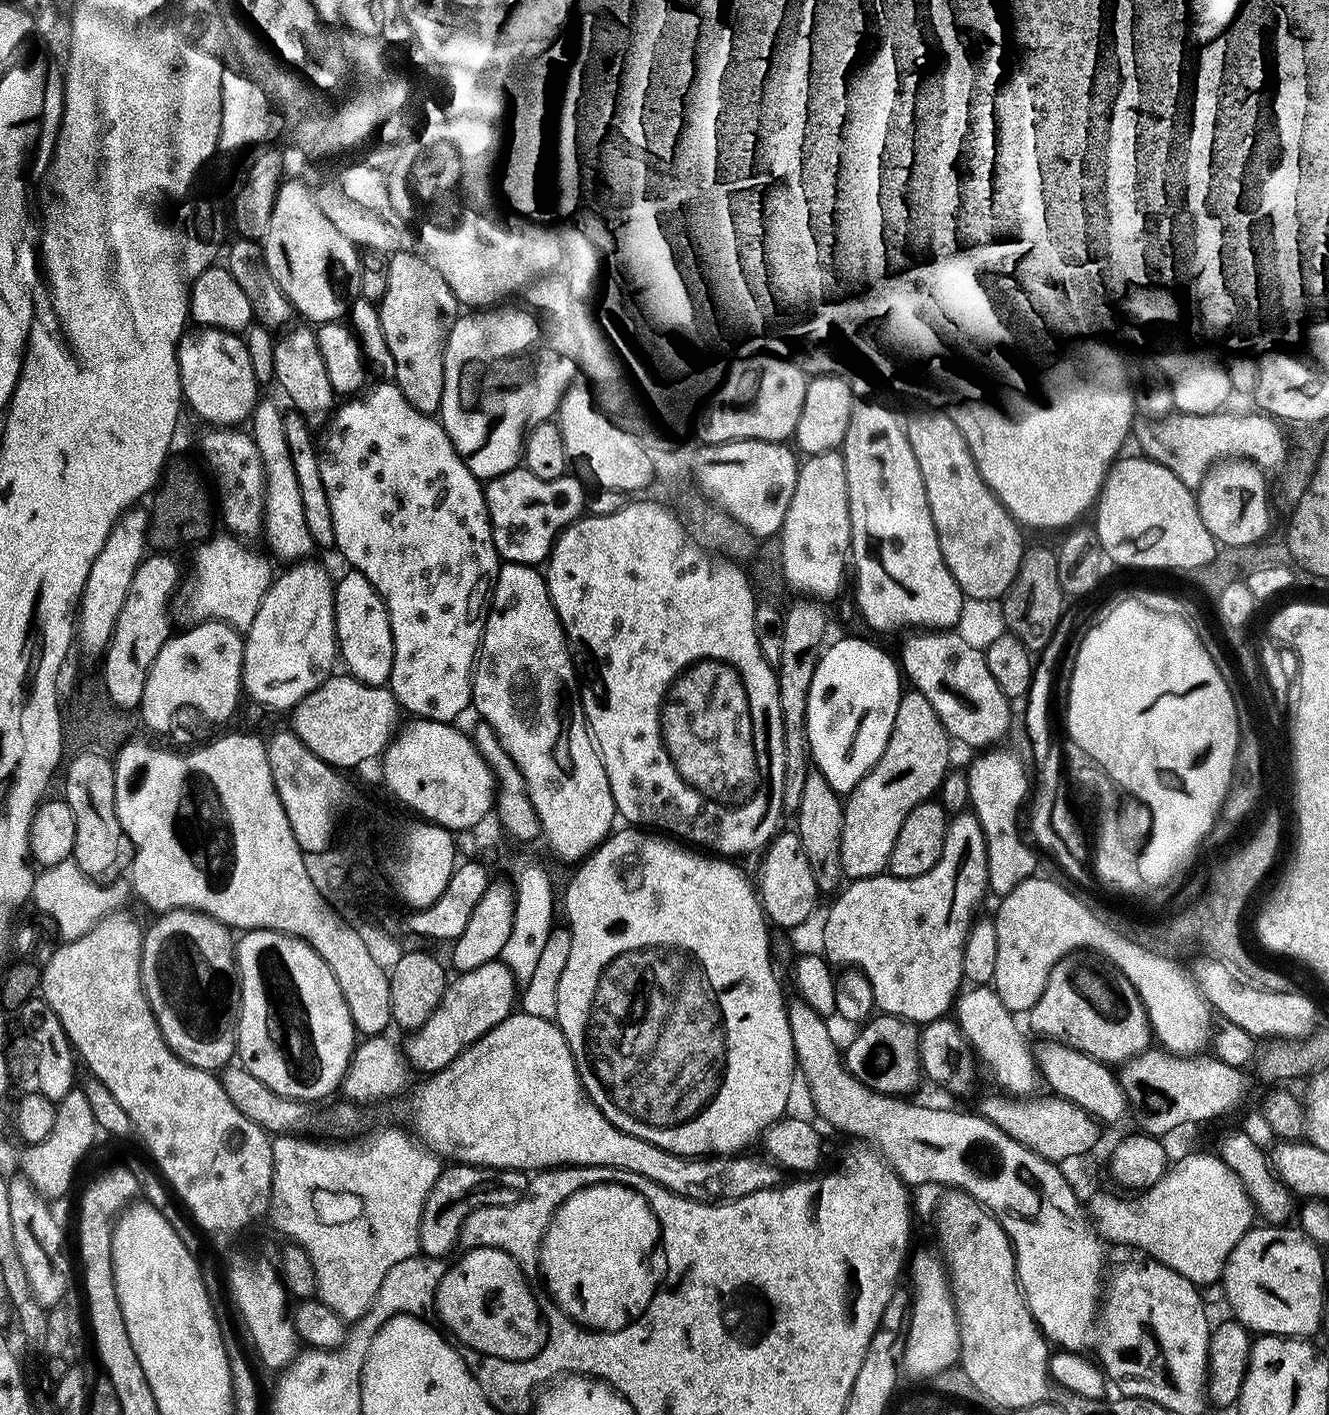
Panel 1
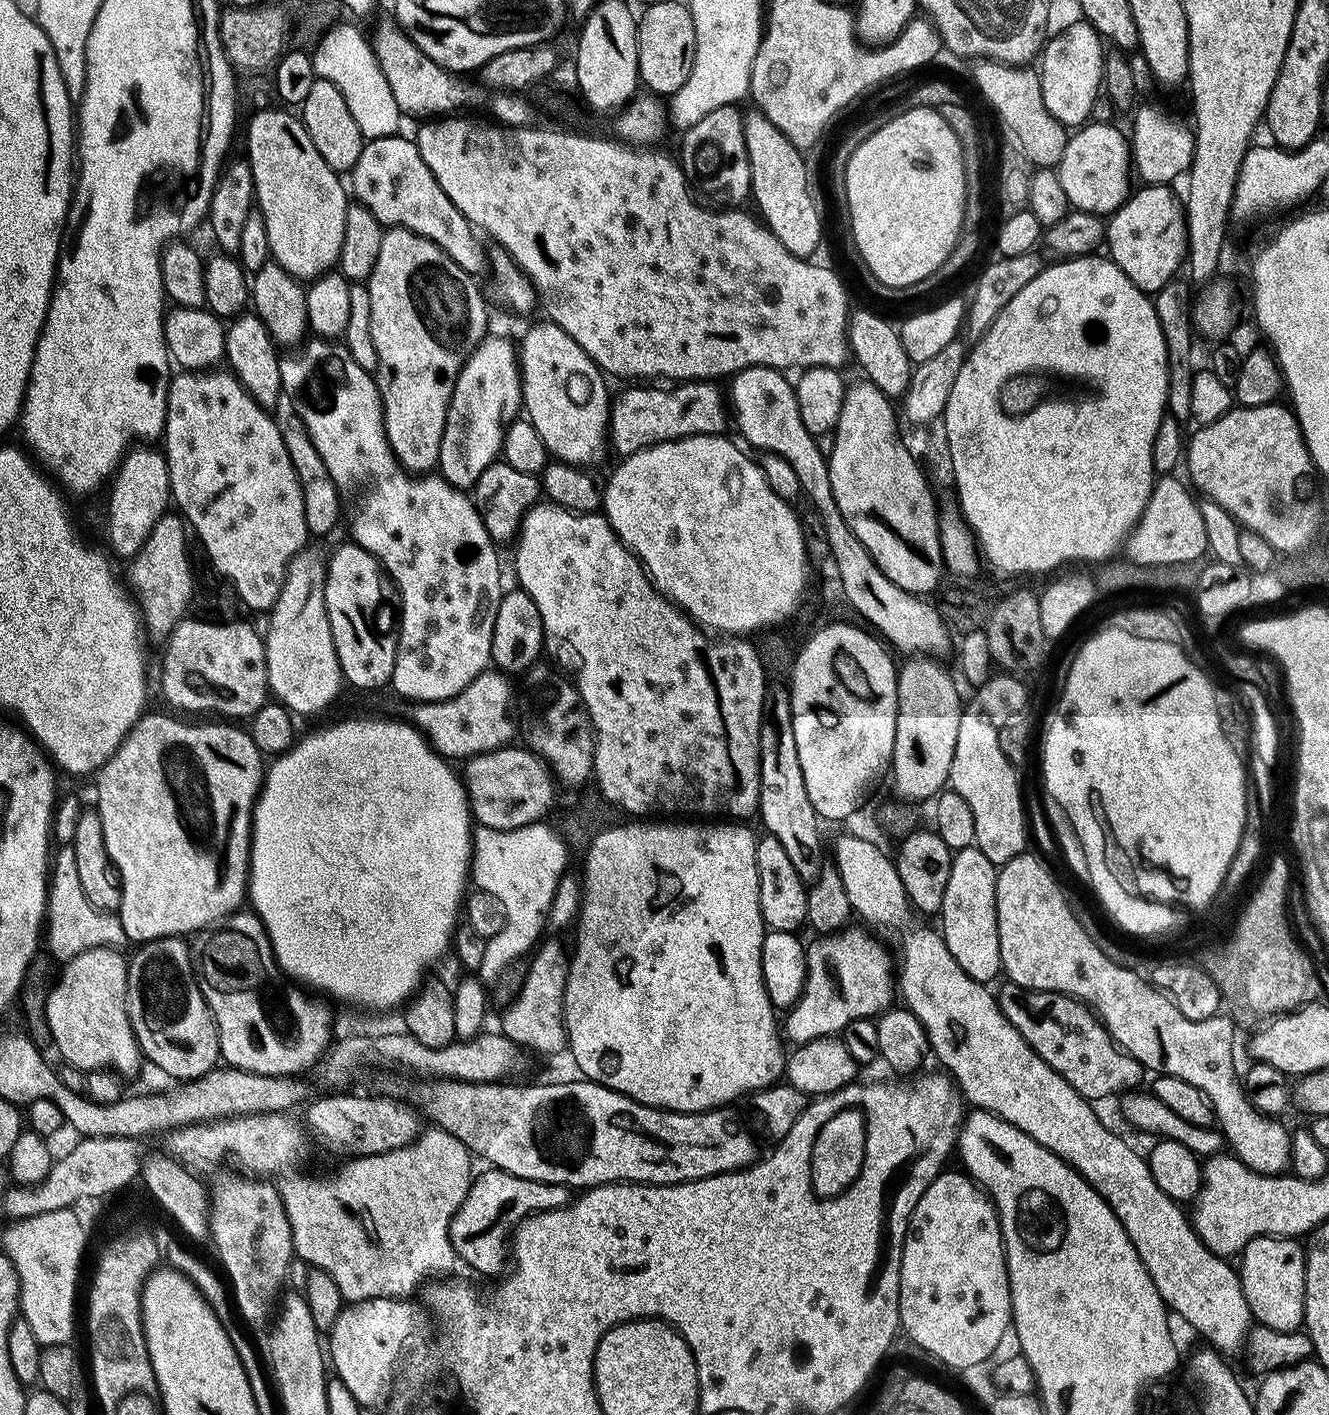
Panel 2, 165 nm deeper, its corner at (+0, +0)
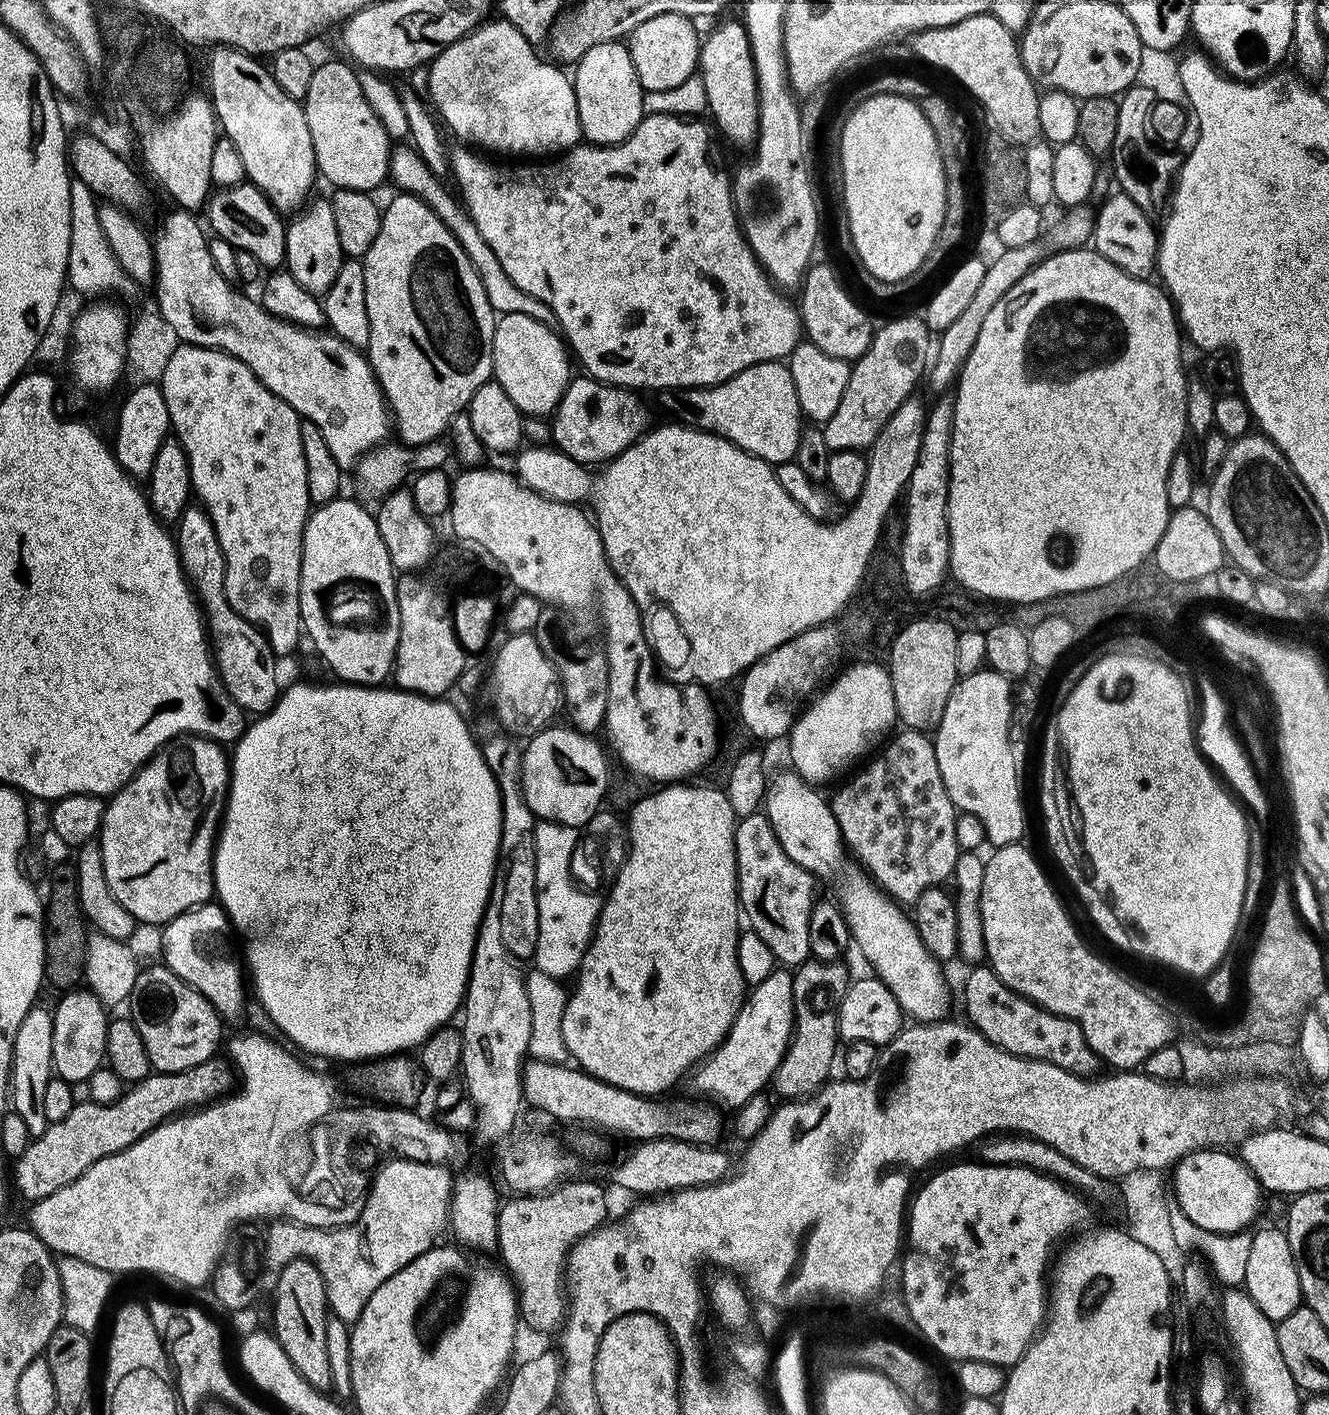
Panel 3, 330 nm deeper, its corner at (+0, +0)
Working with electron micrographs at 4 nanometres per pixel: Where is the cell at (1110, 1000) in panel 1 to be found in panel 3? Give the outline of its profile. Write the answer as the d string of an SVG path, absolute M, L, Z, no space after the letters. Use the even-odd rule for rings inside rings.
M991 966L973 967L970 980L966 982L965 990L962 993L962 999L964 999L964 1008L968 1011L967 1023L979 1030L995 1048L1003 1048L1005 1052L1015 1056L1025 1056L1027 1060L1045 1060L1075 1076L1092 1078L1101 1071L1101 1069L1099 1070L1102 1068L1100 1057L1086 1042L1082 1030L1073 1020L1067 1020L1065 1016L1048 1012L1030 1000L1018 998L1015 990L1006 987Z

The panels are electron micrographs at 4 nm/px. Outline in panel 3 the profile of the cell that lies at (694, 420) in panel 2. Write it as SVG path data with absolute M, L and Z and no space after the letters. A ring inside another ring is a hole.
M587 374L579 375L573 375L569 379L566 390L550 417L551 443L559 451L574 458L574 462L585 466L604 466L645 435L649 427L648 408L636 397L639 395L635 391L602 384Z

